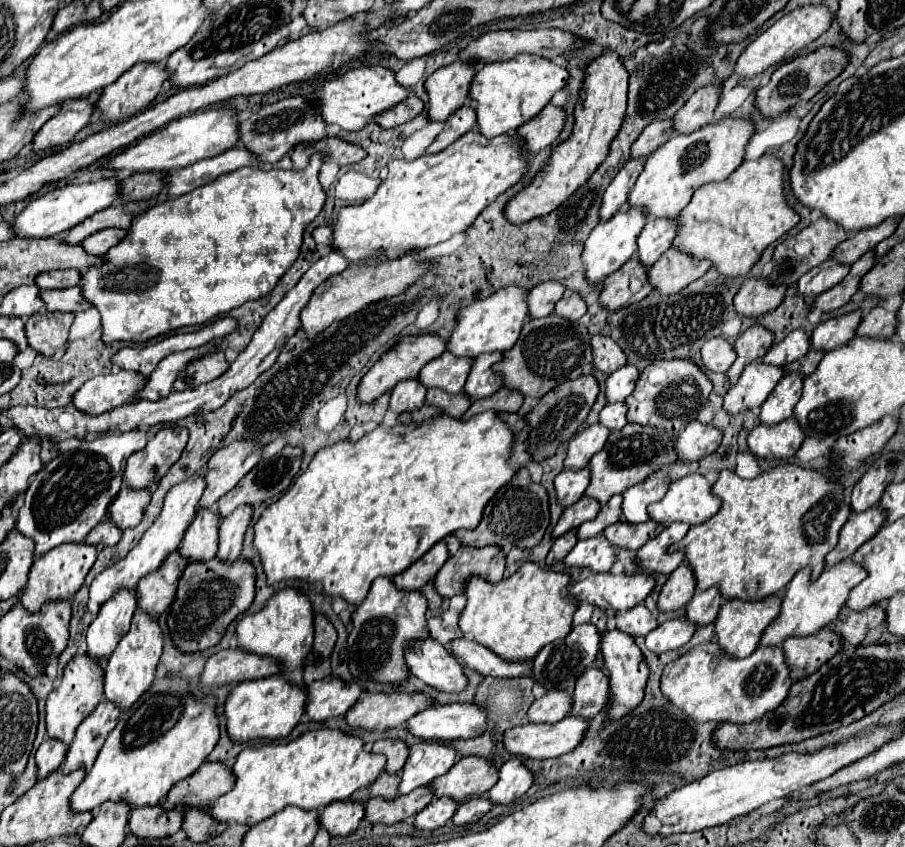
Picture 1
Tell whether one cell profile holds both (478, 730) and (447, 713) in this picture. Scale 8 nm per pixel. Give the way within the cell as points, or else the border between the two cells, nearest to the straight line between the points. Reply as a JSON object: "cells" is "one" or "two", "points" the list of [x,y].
{"cells":"one","points":[[456,711]]}

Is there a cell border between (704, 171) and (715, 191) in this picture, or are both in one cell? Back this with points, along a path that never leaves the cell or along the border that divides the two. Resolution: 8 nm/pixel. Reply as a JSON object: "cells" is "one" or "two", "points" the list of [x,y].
{"cells":"two","points":[[679,215],[690,203],[696,190],[699,190],[704,184],[725,180],[745,160]]}

